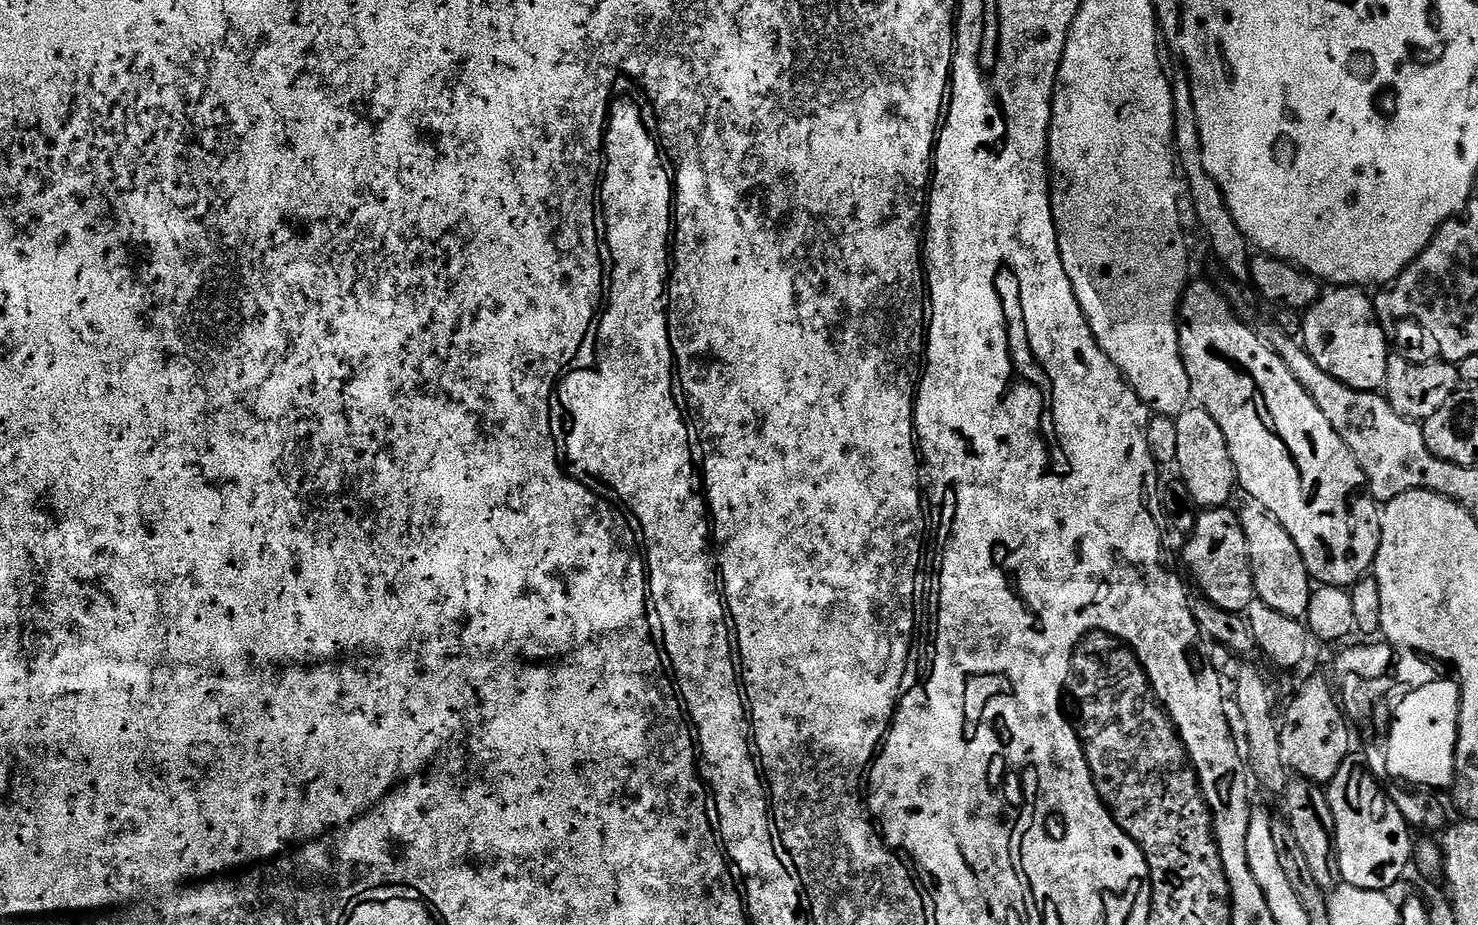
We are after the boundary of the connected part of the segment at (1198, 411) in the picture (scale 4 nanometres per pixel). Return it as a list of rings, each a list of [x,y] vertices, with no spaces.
[[[1189,406],[1175,417],[1178,426],[1178,454],[1175,467],[1180,468],[1179,479],[1184,481],[1190,490],[1197,506],[1204,510],[1223,508],[1229,503],[1232,491],[1237,491],[1238,481],[1236,467],[1230,458],[1230,450],[1226,446],[1226,438],[1210,418],[1210,414],[1199,406]]]

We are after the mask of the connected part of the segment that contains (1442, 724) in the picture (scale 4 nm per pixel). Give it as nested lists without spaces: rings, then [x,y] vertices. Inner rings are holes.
[[[1434,684],[1400,704],[1387,752],[1391,779],[1400,778],[1407,785],[1426,790],[1448,789],[1455,783],[1456,742],[1460,722],[1460,685]]]

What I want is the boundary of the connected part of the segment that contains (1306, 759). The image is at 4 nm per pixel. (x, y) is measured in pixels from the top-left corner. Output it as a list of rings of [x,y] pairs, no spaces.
[[[1320,676],[1310,677],[1301,686],[1300,693],[1289,702],[1284,716],[1282,712],[1278,727],[1284,766],[1297,777],[1312,780],[1319,786],[1327,785],[1334,774],[1338,774],[1342,762],[1349,759],[1348,747],[1352,744],[1353,729],[1341,701],[1334,695],[1333,685],[1328,685]]]

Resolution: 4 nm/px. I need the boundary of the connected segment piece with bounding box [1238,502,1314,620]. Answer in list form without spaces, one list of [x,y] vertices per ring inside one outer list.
[[[1255,502],[1249,505],[1249,508],[1239,509],[1238,515],[1242,530],[1246,534],[1248,562],[1252,566],[1252,587],[1255,595],[1278,614],[1294,620],[1307,617],[1308,603],[1314,588],[1302,562],[1302,554],[1298,546],[1294,546],[1294,538],[1290,538],[1290,534],[1282,526],[1282,522],[1274,518],[1274,514],[1270,514]]]

